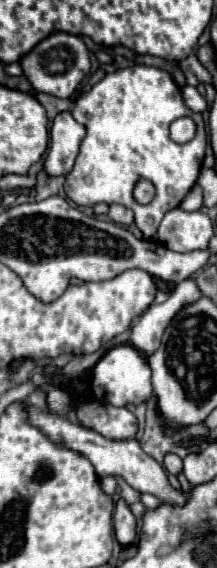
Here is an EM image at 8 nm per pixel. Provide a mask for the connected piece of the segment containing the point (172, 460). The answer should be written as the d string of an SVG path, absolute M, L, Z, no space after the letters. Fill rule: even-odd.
M167 454L163 458L163 468L167 470L167 474L179 474L183 470L183 460L177 454Z

